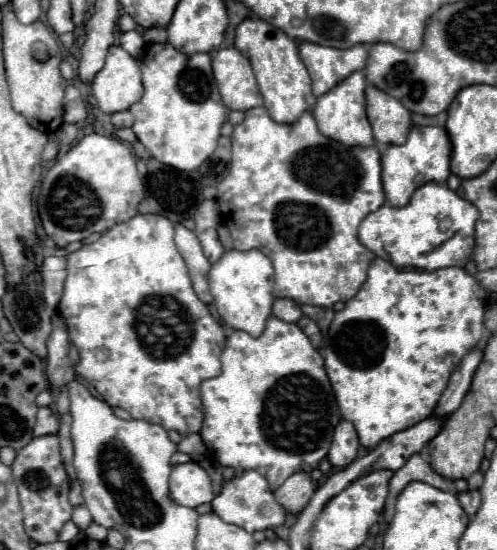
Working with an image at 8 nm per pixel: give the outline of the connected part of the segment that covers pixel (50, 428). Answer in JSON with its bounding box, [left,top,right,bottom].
[34,408,60,436]

